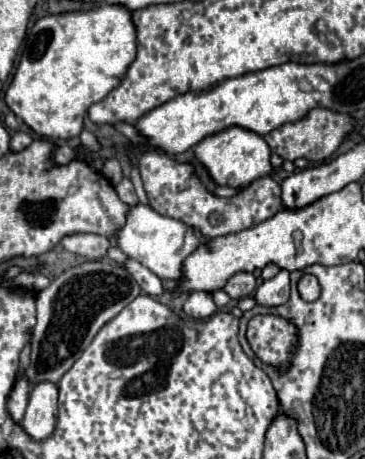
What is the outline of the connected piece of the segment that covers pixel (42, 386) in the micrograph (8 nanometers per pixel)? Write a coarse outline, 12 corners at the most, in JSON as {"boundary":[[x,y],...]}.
{"boundary":[[39,382],[29,394],[27,434],[51,436],[57,420],[57,384]]}

